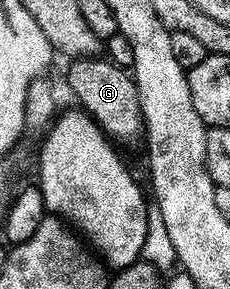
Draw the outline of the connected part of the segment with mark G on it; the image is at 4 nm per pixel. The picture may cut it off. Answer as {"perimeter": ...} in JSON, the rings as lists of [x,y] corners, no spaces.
{"perimeter":[[[83,56],[75,59],[66,72],[66,84],[78,95],[81,111],[87,112],[98,123],[111,141],[134,140],[143,135],[142,107],[138,101],[138,88],[127,69],[109,58]]]}

